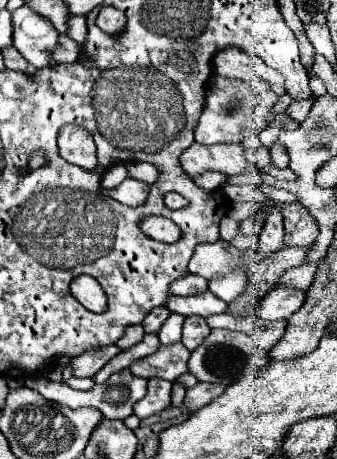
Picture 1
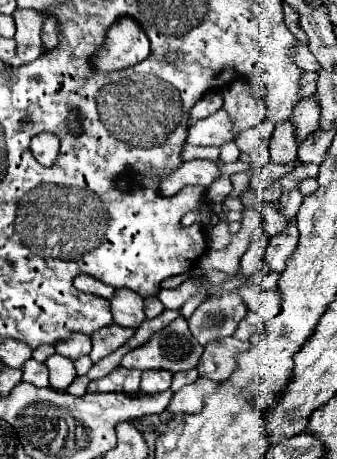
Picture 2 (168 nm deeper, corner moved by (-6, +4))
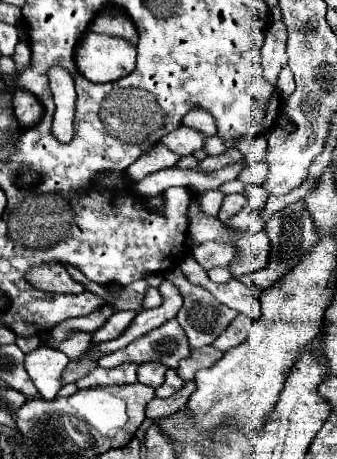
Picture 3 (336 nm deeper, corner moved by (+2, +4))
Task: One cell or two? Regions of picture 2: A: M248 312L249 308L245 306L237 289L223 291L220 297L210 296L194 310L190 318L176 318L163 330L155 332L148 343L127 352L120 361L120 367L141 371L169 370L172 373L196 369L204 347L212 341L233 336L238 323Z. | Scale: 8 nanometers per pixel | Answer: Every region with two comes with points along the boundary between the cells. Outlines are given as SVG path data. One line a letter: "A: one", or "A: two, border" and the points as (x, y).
A: two, border (187, 319), (191, 335), (203, 347)

